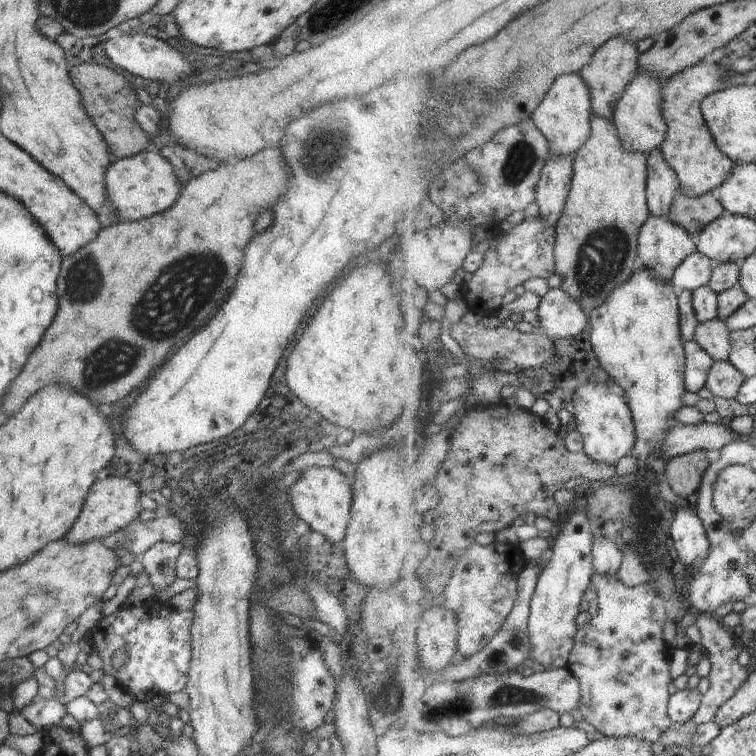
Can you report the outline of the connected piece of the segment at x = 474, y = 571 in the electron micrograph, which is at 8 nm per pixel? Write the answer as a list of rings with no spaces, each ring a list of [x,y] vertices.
[[[498,541],[489,546],[476,542],[462,554],[462,560],[458,560],[446,588],[446,606],[458,612],[459,652],[464,657],[476,656],[489,647],[506,620],[513,615],[520,596],[518,582],[527,564],[520,550],[510,549],[507,544]]]

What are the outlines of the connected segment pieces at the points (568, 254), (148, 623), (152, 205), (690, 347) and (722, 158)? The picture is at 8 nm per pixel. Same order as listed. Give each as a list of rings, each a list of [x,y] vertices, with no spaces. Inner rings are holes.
[[[593,115],[593,138],[590,139],[575,156],[574,166],[575,175],[573,178],[573,187],[569,196],[569,204],[566,207],[565,214],[561,218],[561,222],[557,226],[557,274],[559,274],[563,280],[561,287],[577,299],[581,303],[582,308],[587,312],[588,316],[590,316],[593,310],[608,303],[613,292],[616,291],[618,287],[626,284],[626,281],[632,279],[635,273],[638,273],[642,268],[642,262],[639,256],[640,237],[642,236],[642,229],[652,216],[649,193],[650,159],[649,155],[646,153],[630,151],[625,147],[615,122],[613,123],[598,115]]]
[[[153,598],[146,600],[142,606],[121,606],[113,615],[102,616],[88,641],[94,653],[102,658],[102,671],[112,676],[121,689],[133,695],[151,692],[159,699],[167,698],[174,692],[180,692],[188,683],[193,618],[192,609],[176,611]],[[120,648],[126,650],[128,660],[116,670],[112,666],[112,656]]]
[[[144,151],[126,158],[113,158],[104,174],[106,198],[116,210],[120,222],[134,222],[162,214],[180,196],[180,182],[176,179],[172,164],[160,153]]]
[[[696,340],[685,342],[687,354],[686,390],[697,393],[707,388],[715,358]]]
[[[715,56],[689,68],[688,71],[684,71],[665,84],[662,108],[669,131],[661,149],[681,180],[681,190],[691,197],[717,193],[724,183],[733,178],[736,170],[735,162],[722,152],[719,144],[716,144],[716,139],[702,112],[704,100],[721,90],[725,82],[724,75],[729,72],[734,74],[732,70],[726,71],[719,64],[719,56]]]

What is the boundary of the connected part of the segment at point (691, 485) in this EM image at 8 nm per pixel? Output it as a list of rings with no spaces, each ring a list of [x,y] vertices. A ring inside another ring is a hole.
[[[702,448],[697,452],[672,458],[666,464],[667,481],[681,500],[686,501],[694,494],[699,495],[706,470],[710,468],[707,452],[706,448]]]

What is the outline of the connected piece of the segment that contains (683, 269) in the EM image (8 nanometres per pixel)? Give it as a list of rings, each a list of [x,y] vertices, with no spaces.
[[[696,252],[689,259],[686,259],[681,267],[678,267],[673,280],[674,285],[679,291],[688,289],[692,292],[710,285],[715,266],[716,262],[708,255]]]

